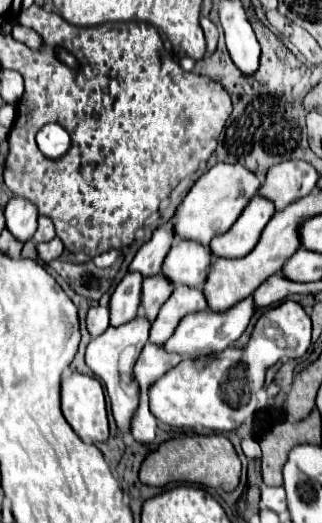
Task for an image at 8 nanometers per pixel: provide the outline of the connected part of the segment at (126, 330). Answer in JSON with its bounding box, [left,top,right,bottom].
[85,315,151,435]

